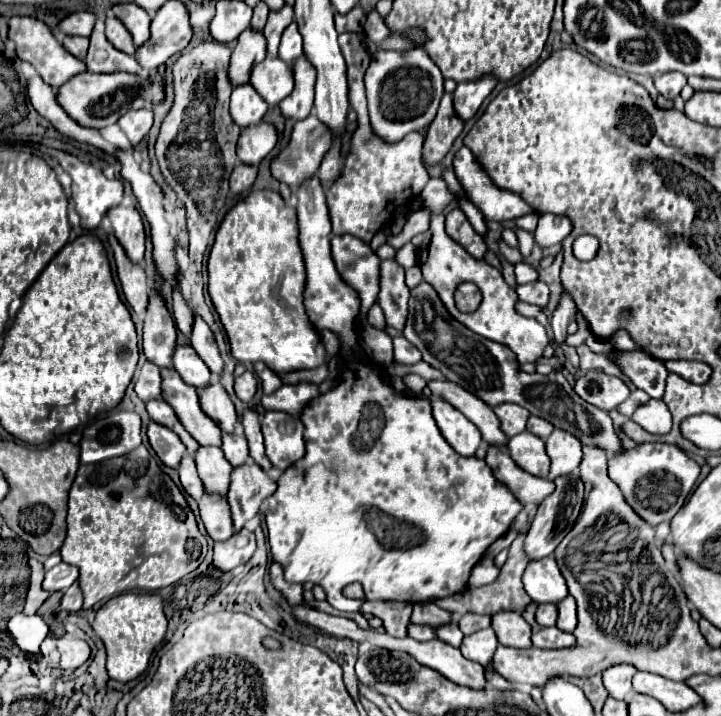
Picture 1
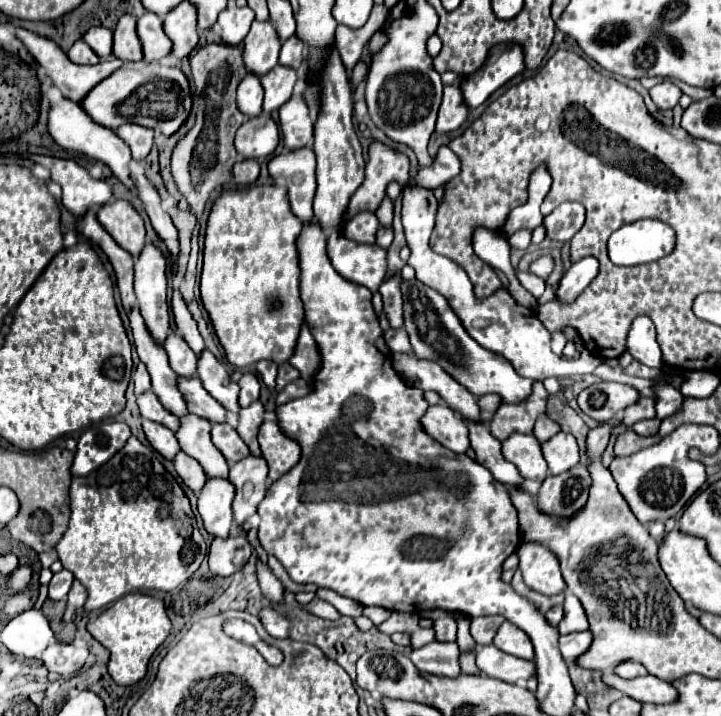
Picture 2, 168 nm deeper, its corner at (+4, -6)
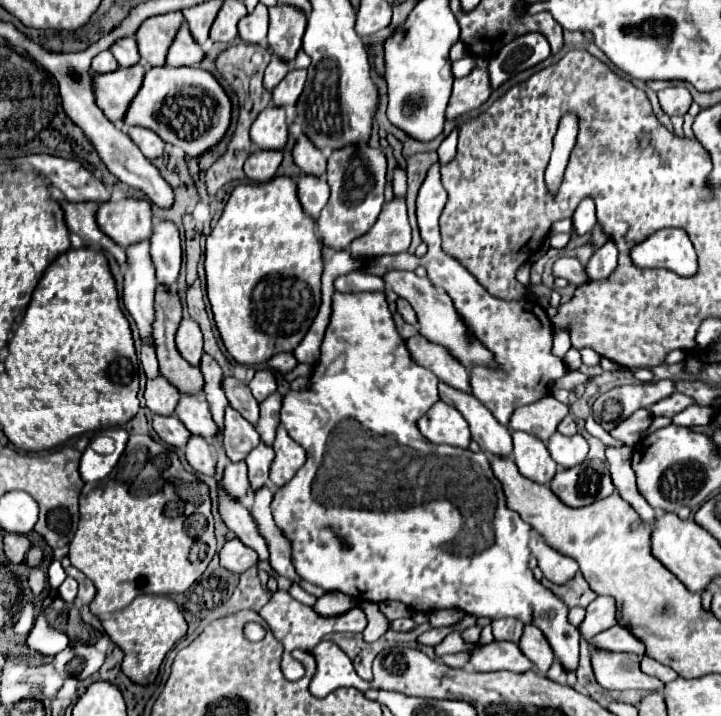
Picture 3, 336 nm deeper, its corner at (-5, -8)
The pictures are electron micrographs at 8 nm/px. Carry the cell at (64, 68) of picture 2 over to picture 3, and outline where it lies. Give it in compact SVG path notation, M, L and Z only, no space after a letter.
M141 63L111 71L109 75L93 75L93 95L97 95L97 107L101 107L107 119L117 127L121 127L125 109L139 91L143 75L145 65Z

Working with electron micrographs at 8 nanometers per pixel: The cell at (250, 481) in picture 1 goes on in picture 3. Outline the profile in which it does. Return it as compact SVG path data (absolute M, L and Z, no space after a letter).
M263 443L247 455L245 463L249 467L249 483L251 483L253 491L259 491L261 487L265 487L265 483L269 479L269 469L271 469L273 457L275 457L273 449L265 447Z

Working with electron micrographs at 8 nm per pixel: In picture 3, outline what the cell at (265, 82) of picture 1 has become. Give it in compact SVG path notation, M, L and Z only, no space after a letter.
M291 69L289 75L285 75L285 79L273 89L273 105L277 107L295 105L303 91L305 77L307 77L305 69Z

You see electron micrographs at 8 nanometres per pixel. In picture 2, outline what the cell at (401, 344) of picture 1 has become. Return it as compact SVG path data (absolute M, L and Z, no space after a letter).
M404 327L388 329L384 335L386 335L386 345L390 347L392 353L408 353L408 351L412 351L410 341L408 341L408 333L406 333Z

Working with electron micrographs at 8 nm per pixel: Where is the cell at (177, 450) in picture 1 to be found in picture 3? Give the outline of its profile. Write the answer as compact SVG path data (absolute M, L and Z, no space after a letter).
M155 415L153 417L153 429L161 437L161 441L165 441L171 447L183 449L189 441L189 431L185 429L185 425L175 415L169 415L169 417Z

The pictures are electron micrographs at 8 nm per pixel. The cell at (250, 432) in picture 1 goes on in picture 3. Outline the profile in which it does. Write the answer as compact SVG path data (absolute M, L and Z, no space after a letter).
M273 393L269 395L261 405L261 415L259 415L259 421L255 425L257 433L261 435L261 441L271 447L273 445L273 439L275 439L275 429L279 425L279 409L281 409L281 395L279 393Z

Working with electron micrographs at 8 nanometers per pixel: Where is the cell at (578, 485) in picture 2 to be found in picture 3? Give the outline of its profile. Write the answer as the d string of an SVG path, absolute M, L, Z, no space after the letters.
M599 459L557 471L549 487L569 507L585 507L613 493L609 469Z

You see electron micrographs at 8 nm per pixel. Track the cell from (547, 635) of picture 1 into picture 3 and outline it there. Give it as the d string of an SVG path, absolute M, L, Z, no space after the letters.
M613 625L609 627L609 631L601 631L597 633L593 639L587 639L589 643L589 649L593 647L601 647L603 651L627 651L627 653L637 653L637 655L643 655L645 647L643 643L639 643L631 633L629 629L621 627L621 625Z

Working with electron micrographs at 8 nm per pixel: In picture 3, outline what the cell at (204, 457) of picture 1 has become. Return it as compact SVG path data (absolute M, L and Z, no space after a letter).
M181 395L175 413L191 435L203 435L207 443L217 439L217 423L213 423L209 403L205 403L205 399Z

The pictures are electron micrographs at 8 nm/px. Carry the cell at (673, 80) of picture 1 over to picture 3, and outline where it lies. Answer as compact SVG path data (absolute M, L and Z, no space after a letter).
M667 87L657 93L661 109L671 115L685 115L691 105L691 93L685 87Z

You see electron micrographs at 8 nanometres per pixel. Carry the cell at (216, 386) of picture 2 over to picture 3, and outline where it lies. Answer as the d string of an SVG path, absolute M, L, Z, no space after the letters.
M225 377L223 387L225 387L225 397L227 397L229 405L235 411L239 411L249 423L255 425L257 419L259 419L259 405L253 399L249 387L243 381L235 379L235 377Z

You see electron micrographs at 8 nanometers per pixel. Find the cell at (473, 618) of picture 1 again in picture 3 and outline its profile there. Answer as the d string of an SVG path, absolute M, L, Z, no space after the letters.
M503 617L503 619L497 619L491 623L493 627L493 637L495 641L515 641L521 637L521 631L523 631L523 623L513 619L513 617Z

